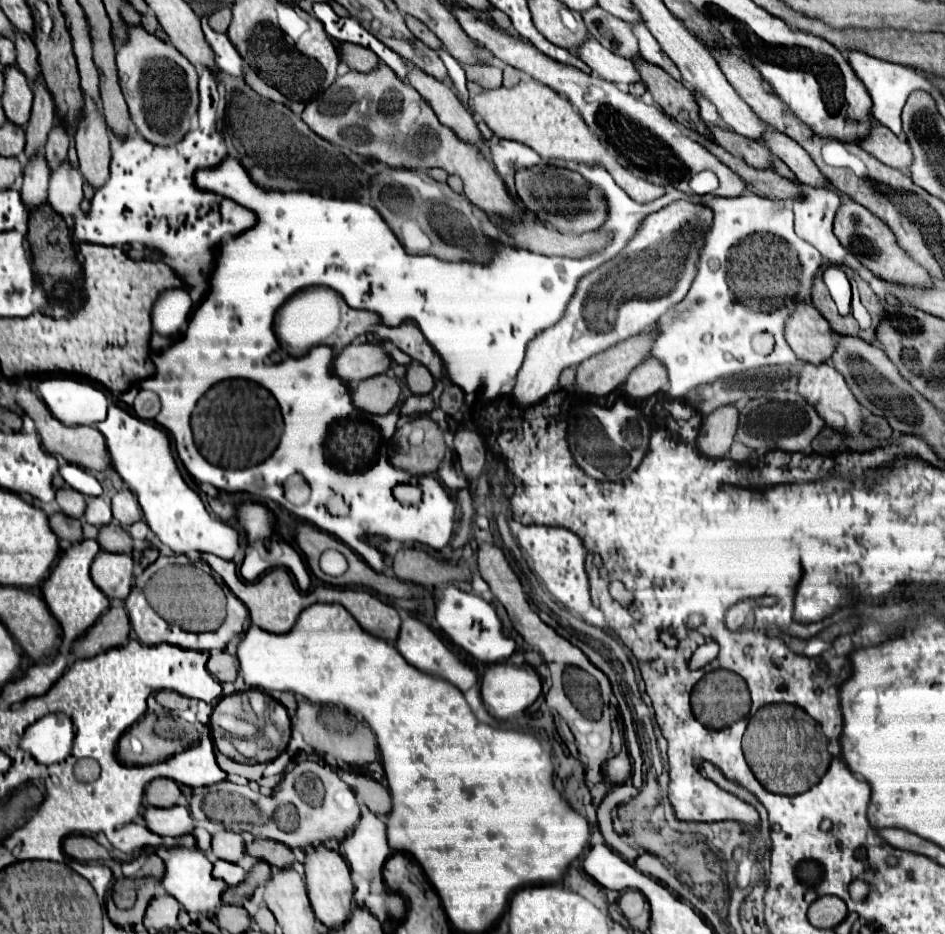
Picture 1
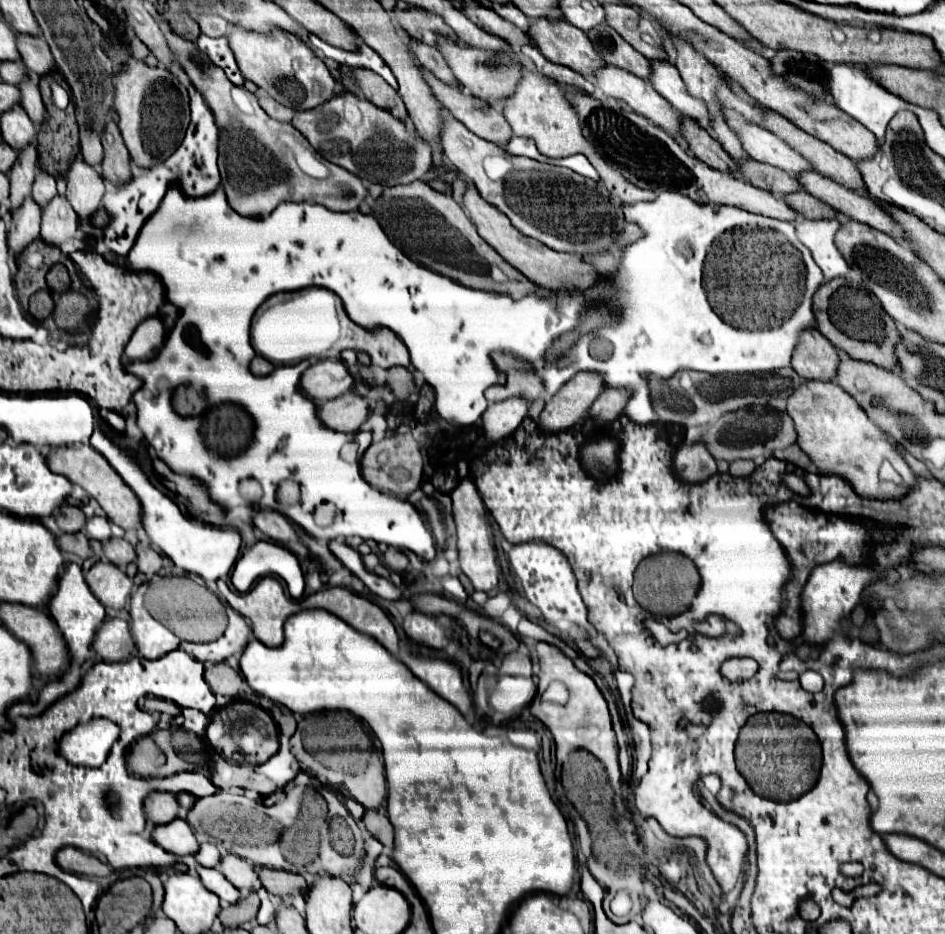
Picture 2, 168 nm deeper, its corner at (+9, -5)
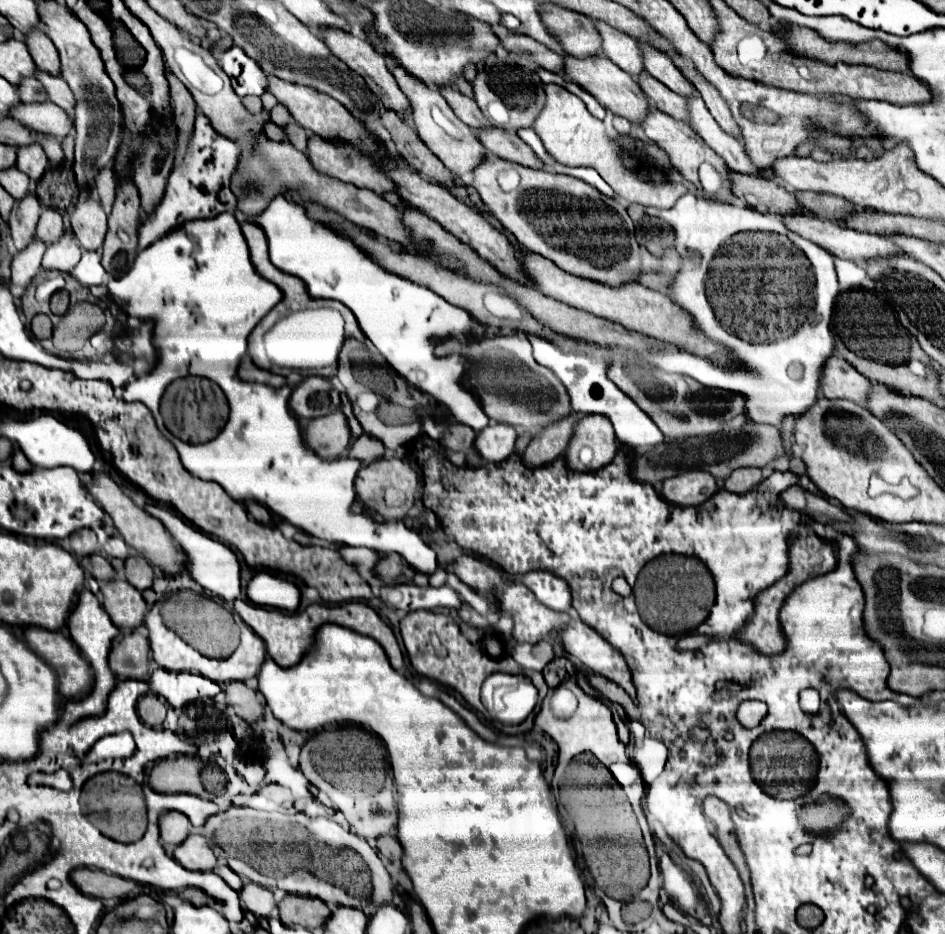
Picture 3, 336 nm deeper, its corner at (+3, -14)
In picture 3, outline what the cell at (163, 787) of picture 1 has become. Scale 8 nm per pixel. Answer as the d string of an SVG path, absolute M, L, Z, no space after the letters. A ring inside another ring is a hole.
M166 812L160 818L160 836L166 844L178 846L190 834L190 820L180 812Z

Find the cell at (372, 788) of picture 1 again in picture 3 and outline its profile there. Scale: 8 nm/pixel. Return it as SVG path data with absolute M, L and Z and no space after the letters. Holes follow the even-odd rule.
M392 836L380 838L378 844L376 844L376 848L378 848L378 852L380 852L384 858L388 858L388 860L394 862L394 864L398 864L400 858L402 858L402 846L400 846L398 840L392 838Z

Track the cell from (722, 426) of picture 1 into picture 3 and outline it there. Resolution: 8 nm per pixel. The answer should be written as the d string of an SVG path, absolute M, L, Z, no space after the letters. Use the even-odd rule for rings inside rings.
M692 470L664 480L660 496L676 506L700 506L714 492L716 492L714 476L708 472Z

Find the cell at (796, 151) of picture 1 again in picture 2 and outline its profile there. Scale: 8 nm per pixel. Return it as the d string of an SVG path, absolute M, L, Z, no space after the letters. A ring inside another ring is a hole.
M802 171L796 179L804 191L834 207L834 211L860 223L866 223L878 231L892 233L892 237L902 237L902 229L870 197L862 197L854 191L848 191L846 187L834 183L832 179L816 171Z

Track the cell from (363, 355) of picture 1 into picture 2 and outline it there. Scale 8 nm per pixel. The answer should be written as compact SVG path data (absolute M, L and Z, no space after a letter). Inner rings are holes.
M326 359L306 369L300 385L310 399L322 403L350 391L354 387L354 375L340 359Z

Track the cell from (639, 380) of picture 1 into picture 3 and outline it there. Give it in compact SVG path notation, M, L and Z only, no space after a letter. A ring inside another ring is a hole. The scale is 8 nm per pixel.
M584 416L572 432L564 458L566 458L566 466L574 472L594 472L610 464L616 452L618 452L618 444L616 444L616 436L612 436L612 424L608 424L604 416ZM582 448L590 448L594 452L592 464L588 466L580 464L578 454Z

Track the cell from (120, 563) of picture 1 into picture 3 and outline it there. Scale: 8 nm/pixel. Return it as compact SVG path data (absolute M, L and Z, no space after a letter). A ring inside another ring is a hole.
M110 580L108 584L102 584L100 590L104 596L104 610L118 628L132 630L144 624L148 606L132 584L128 584L126 580Z

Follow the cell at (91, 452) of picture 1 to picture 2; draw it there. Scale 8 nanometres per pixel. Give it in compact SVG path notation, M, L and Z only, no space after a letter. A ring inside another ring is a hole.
M80 443L80 445L66 445L66 447L64 445L50 447L50 453L46 455L46 463L48 463L50 471L68 477L72 483L80 485L90 497L94 497L100 503L100 507L104 509L106 517L112 523L116 523L118 527L122 527L124 531L134 529L140 523L142 509L138 507L138 499L134 499L134 491L130 491L130 487L112 469L112 465L104 459L104 455L94 451L90 445Z

